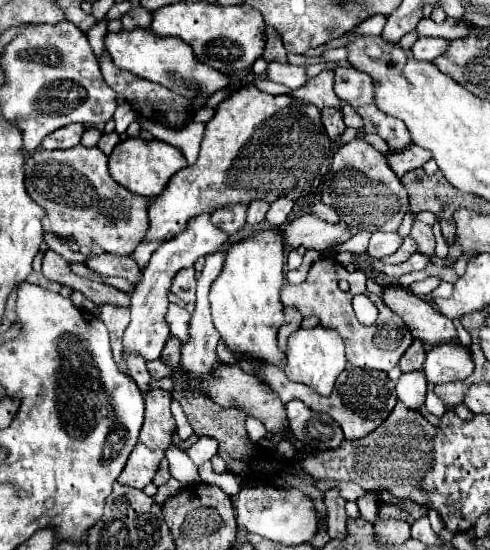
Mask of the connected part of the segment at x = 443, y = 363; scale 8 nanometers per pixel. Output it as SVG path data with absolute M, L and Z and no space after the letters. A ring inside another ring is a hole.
M442 344L428 350L422 370L430 384L454 382L468 378L474 370L474 362L468 348L460 344Z

